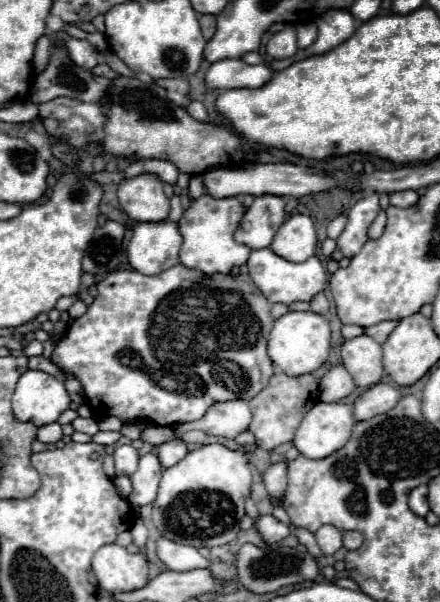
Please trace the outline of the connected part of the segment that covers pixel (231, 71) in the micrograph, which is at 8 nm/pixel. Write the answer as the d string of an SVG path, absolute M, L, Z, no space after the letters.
M222 59L210 65L206 85L214 89L242 89L260 87L272 77L272 69L265 64L248 65L242 59Z

